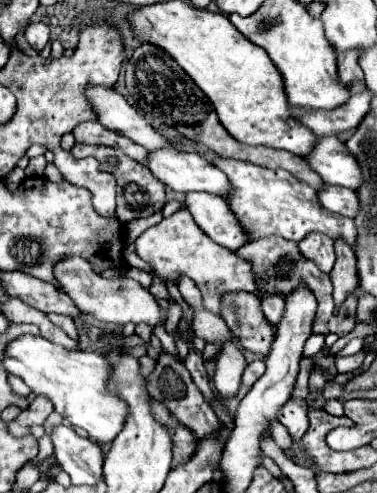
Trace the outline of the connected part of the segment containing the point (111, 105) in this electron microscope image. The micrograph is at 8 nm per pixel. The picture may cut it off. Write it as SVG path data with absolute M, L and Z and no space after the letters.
M88 86L84 90L84 94L88 96L88 102L90 102L90 106L92 106L94 114L96 114L96 120L104 128L108 128L112 132L118 132L118 134L134 140L136 144L140 144L140 146L144 146L148 150L172 146L114 88Z

